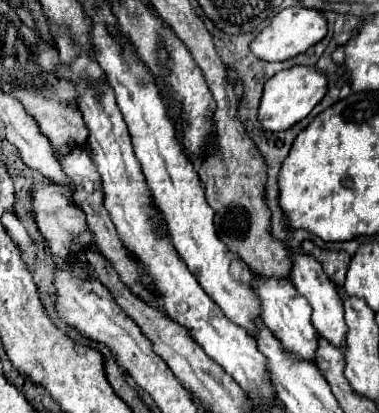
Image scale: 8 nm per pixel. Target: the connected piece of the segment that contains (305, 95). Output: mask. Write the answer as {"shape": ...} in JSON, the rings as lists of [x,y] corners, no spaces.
{"shape":[[[292,67],[286,71],[276,73],[270,77],[264,85],[264,93],[260,99],[260,111],[258,111],[258,121],[266,131],[278,133],[290,129],[294,123],[304,119],[314,105],[324,97],[326,93],[326,77],[324,73],[312,69],[312,67]]]}

